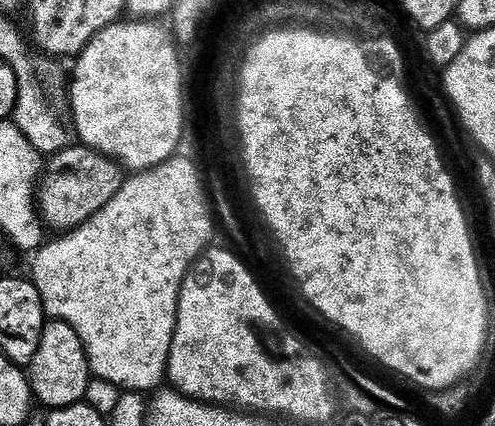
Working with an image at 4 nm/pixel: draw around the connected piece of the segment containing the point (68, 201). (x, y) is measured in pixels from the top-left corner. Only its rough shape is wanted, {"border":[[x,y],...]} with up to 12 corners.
{"border":[[67,145],[45,164],[40,215],[69,233],[124,182],[115,158]]}

